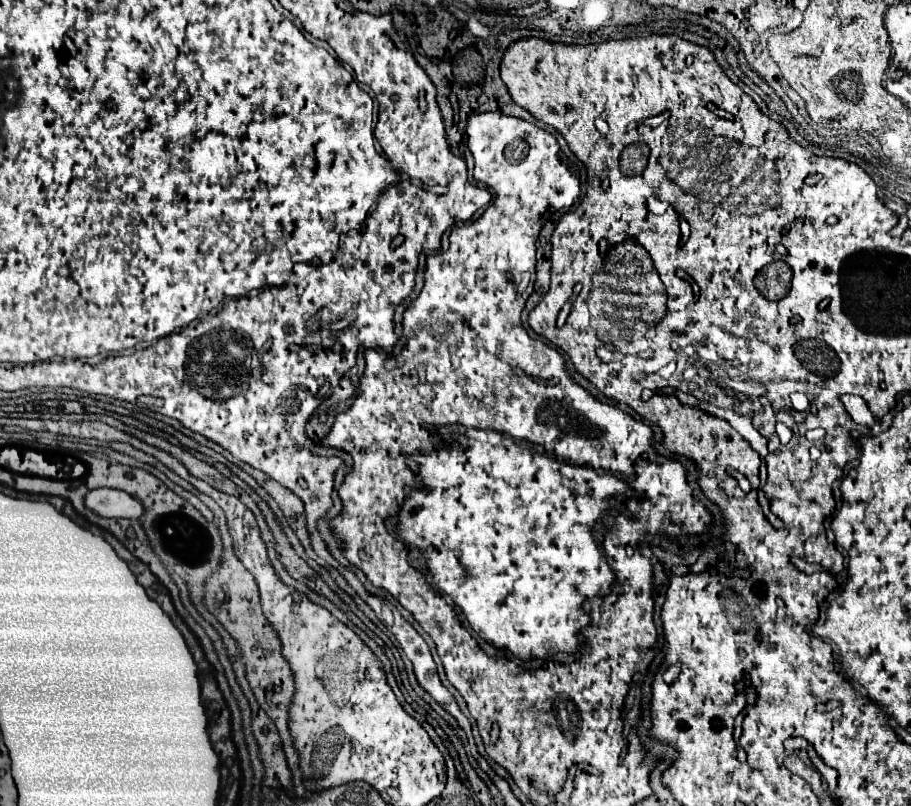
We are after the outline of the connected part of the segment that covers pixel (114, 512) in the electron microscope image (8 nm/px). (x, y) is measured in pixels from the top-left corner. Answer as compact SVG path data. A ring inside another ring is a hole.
M98 488L88 492L86 506L104 518L138 520L146 512L144 504L138 498L122 490L110 490L110 488Z

